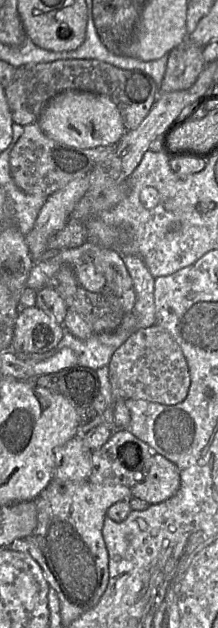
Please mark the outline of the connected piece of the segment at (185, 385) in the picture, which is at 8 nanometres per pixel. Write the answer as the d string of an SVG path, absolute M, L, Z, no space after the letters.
M157 324L135 331L113 353L107 367L114 402L121 397L174 405L188 395L190 375L186 359L176 341Z

